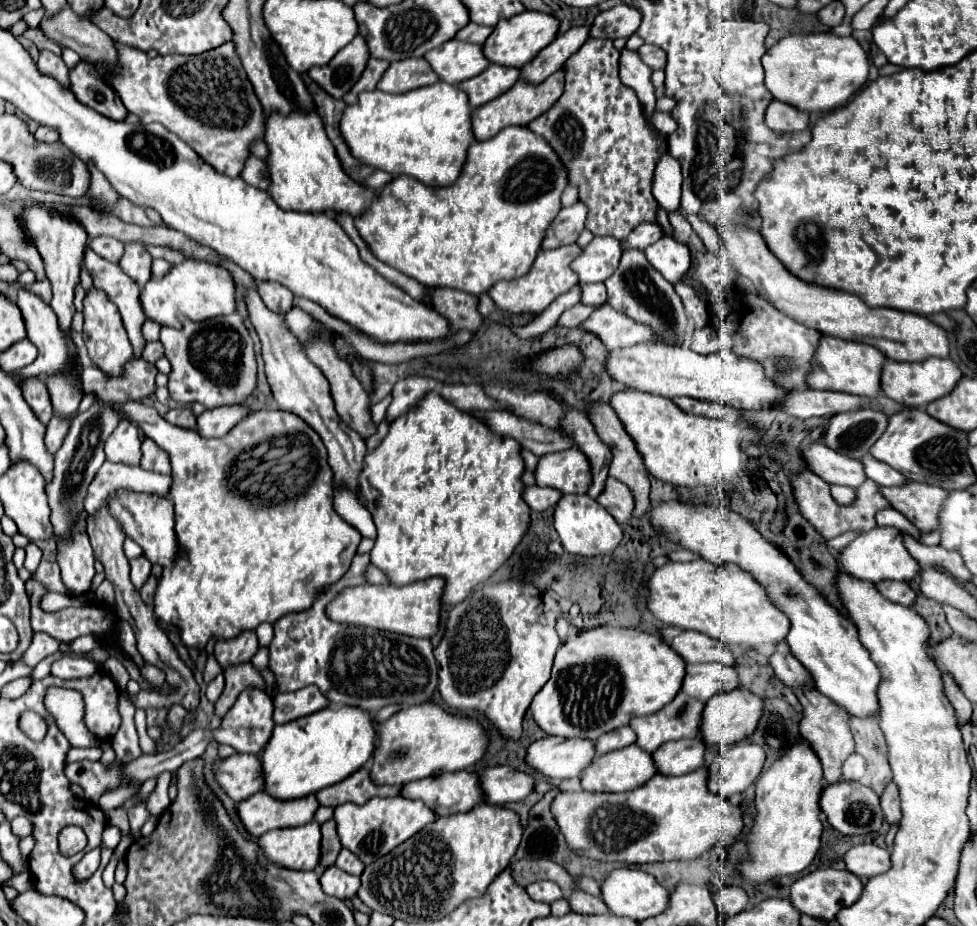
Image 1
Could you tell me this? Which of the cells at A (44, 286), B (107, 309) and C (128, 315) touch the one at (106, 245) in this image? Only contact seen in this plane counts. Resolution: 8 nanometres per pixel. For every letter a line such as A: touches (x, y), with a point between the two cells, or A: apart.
A: apart
B: apart
C: touches (100, 255)

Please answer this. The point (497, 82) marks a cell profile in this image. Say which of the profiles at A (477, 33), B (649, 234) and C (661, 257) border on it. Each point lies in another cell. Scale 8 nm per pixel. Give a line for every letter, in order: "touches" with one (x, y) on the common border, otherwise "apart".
A: apart
B: apart
C: apart

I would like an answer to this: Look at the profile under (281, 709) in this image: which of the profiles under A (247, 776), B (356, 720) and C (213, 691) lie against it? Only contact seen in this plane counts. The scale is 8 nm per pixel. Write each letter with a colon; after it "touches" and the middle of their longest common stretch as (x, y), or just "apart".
A: apart
B: touches (303, 716)
C: apart

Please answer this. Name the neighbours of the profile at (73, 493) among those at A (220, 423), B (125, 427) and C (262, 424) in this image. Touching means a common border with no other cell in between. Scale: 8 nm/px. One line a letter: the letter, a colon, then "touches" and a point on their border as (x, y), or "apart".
A: apart
B: touches (107, 438)
C: touches (116, 410)

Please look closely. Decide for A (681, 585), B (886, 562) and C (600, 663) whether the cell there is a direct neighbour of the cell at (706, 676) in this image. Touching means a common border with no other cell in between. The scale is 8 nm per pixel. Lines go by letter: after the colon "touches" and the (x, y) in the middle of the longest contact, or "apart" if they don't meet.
A: apart
B: apart
C: touches (682, 680)

